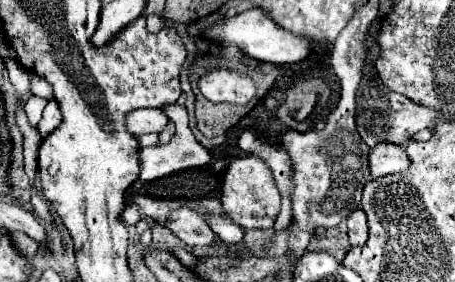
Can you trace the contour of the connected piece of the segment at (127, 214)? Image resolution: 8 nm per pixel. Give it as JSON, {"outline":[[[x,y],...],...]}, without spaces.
{"outline":[[[126,205],[124,211],[121,213],[121,221],[130,224],[135,225],[140,220],[140,213],[139,209],[135,205]]]}

